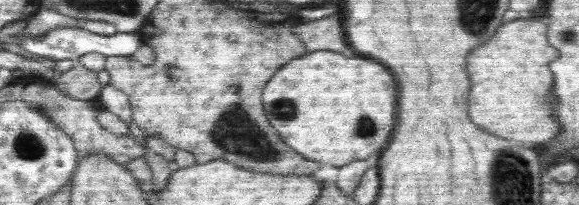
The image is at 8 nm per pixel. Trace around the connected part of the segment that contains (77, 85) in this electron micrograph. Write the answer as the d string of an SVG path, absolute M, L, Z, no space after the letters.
M76 60L71 70L59 76L55 88L62 91L62 94L90 101L99 95L102 84L98 81L95 71L86 69L79 60Z

